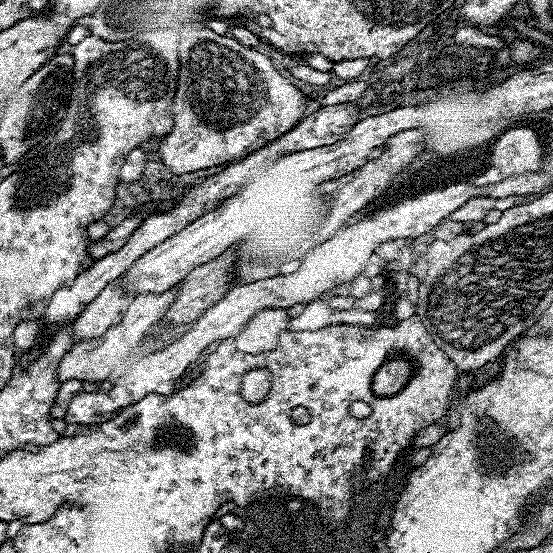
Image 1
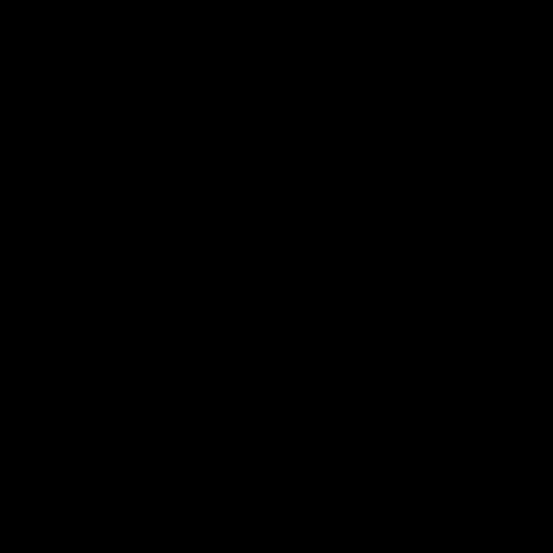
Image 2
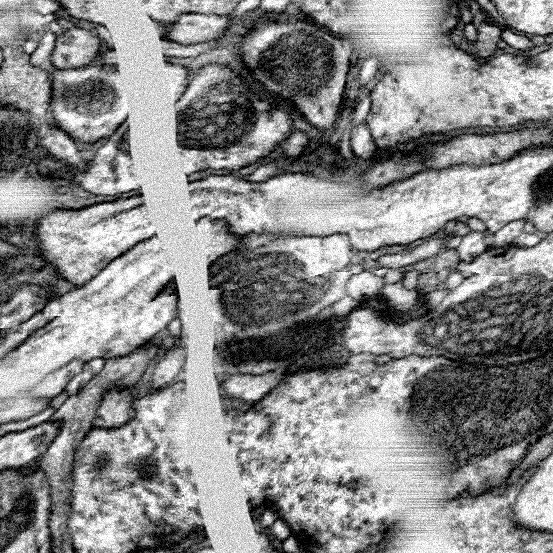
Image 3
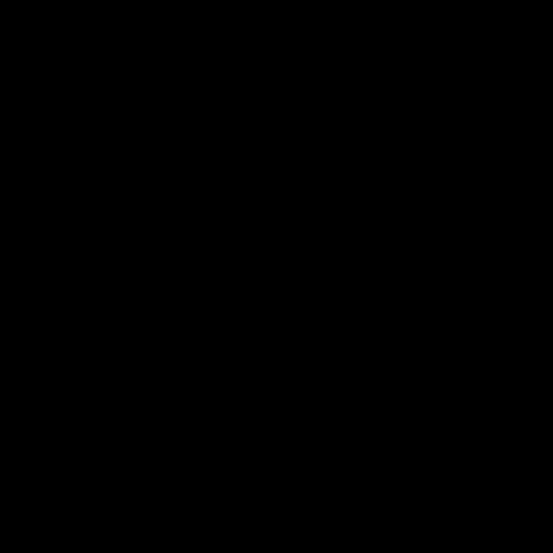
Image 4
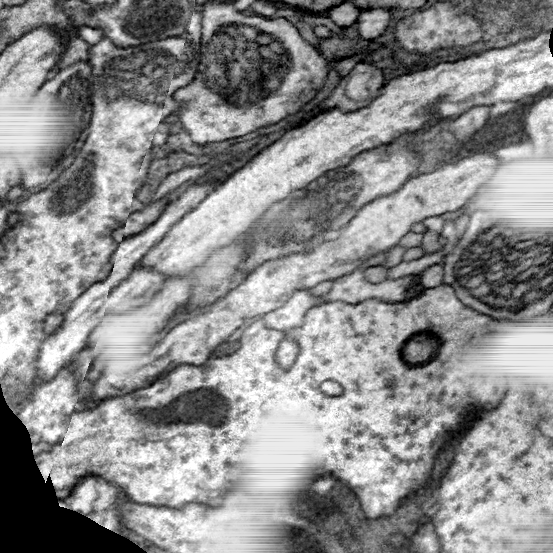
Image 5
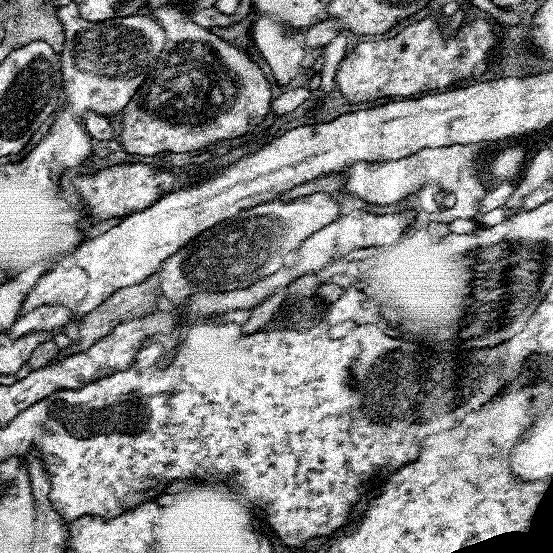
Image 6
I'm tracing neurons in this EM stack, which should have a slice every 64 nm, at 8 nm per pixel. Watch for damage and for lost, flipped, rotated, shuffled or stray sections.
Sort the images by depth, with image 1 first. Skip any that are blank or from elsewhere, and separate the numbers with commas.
1, 5, 6, 3

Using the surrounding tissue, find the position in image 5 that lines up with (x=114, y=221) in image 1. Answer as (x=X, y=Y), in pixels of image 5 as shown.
(x=152, y=194)

